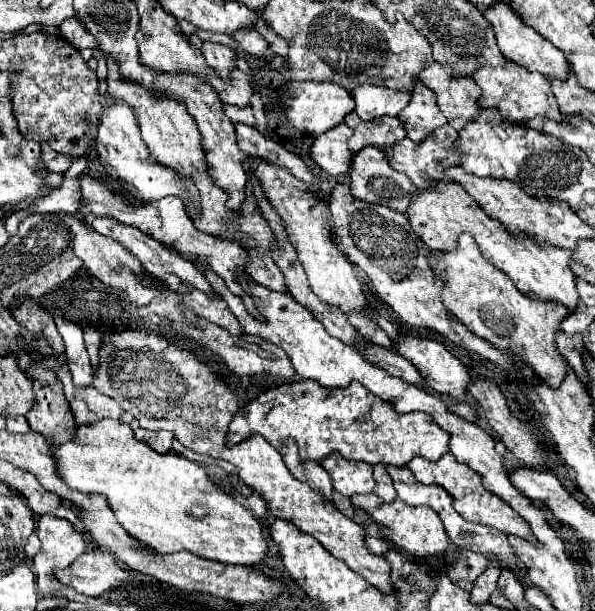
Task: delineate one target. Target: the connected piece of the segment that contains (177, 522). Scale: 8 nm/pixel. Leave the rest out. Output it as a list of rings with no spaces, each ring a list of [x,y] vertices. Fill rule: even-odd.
[[[99,420],[95,424],[79,424],[75,438],[61,446],[51,446],[51,456],[55,460],[55,468],[59,478],[73,490],[83,494],[103,494],[119,520],[119,524],[139,542],[151,546],[159,554],[173,554],[181,550],[189,550],[191,554],[223,564],[259,564],[267,556],[267,540],[263,538],[261,522],[239,508],[239,504],[219,490],[209,478],[201,464],[189,462],[177,454],[157,454],[149,444],[139,442],[133,436],[129,424],[121,424],[119,420]],[[193,506],[207,508],[207,516],[203,520],[189,518],[189,510]]]

